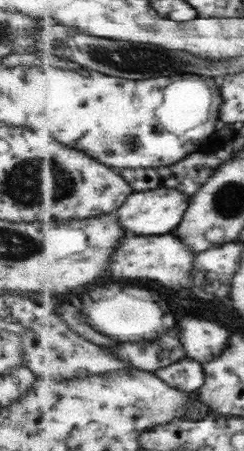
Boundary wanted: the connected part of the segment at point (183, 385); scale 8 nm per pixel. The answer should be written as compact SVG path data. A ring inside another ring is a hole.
M183 360L167 366L165 370L157 372L161 378L167 378L167 382L171 382L171 386L187 390L189 393L199 391L205 384L205 367L195 360Z

